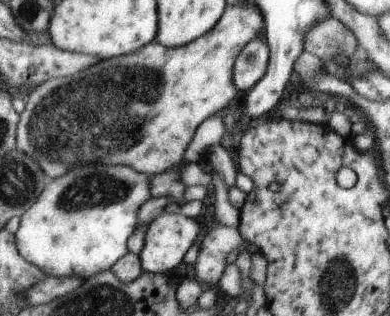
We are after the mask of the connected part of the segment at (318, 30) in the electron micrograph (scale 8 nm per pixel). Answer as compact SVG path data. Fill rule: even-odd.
M331 16L309 29L309 33L305 35L304 51L309 51L325 63L335 59L337 55L347 55L350 58L358 46L355 34Z

